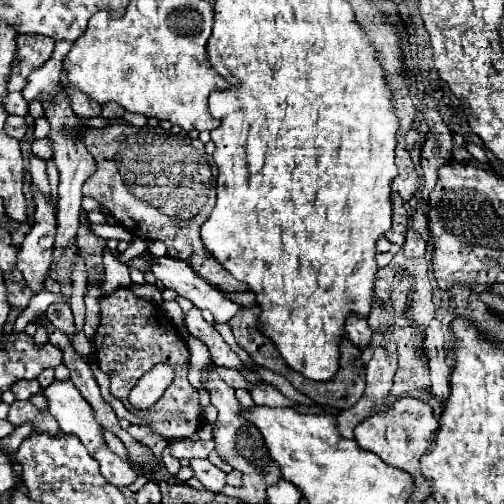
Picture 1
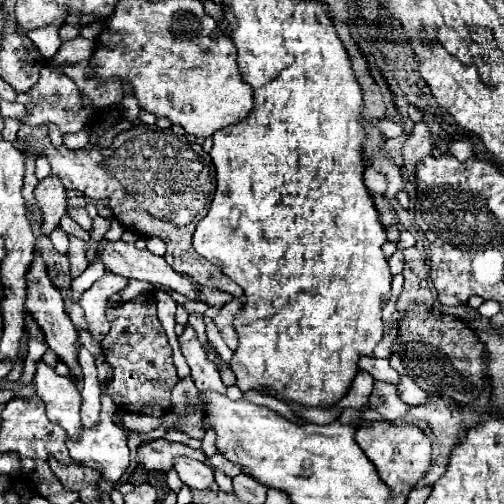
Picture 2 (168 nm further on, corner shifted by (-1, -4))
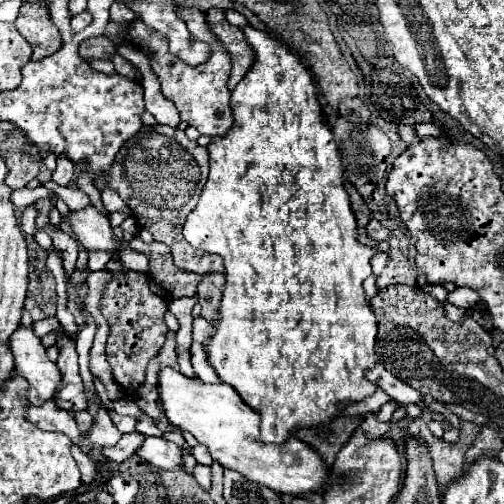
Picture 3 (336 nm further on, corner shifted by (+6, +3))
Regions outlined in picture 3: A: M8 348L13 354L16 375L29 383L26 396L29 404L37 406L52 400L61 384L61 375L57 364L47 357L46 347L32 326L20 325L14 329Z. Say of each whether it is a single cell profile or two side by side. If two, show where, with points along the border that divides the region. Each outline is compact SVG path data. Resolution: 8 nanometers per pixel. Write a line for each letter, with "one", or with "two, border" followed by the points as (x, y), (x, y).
A: one

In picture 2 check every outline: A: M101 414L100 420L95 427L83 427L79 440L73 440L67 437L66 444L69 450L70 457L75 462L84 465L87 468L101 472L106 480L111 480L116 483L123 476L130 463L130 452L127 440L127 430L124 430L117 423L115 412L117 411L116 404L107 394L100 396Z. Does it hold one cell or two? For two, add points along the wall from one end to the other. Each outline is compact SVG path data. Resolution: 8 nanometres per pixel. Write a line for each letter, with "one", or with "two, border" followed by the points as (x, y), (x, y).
A: one

